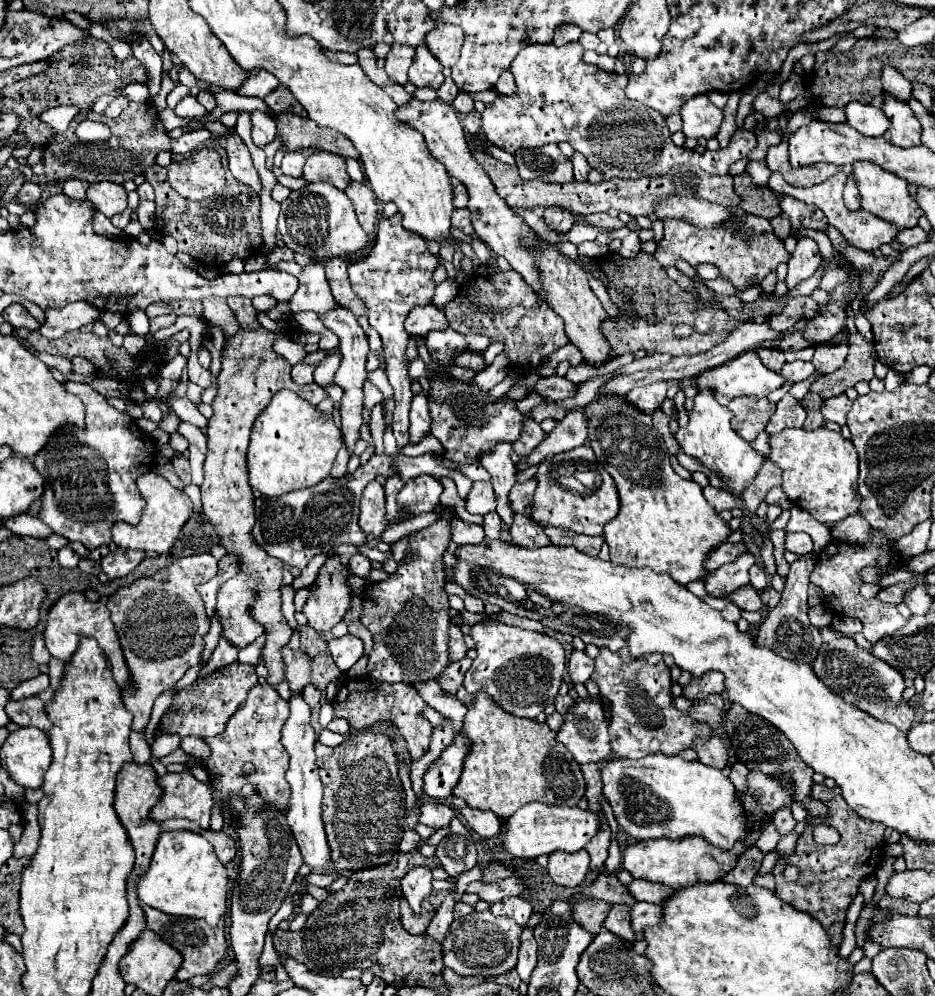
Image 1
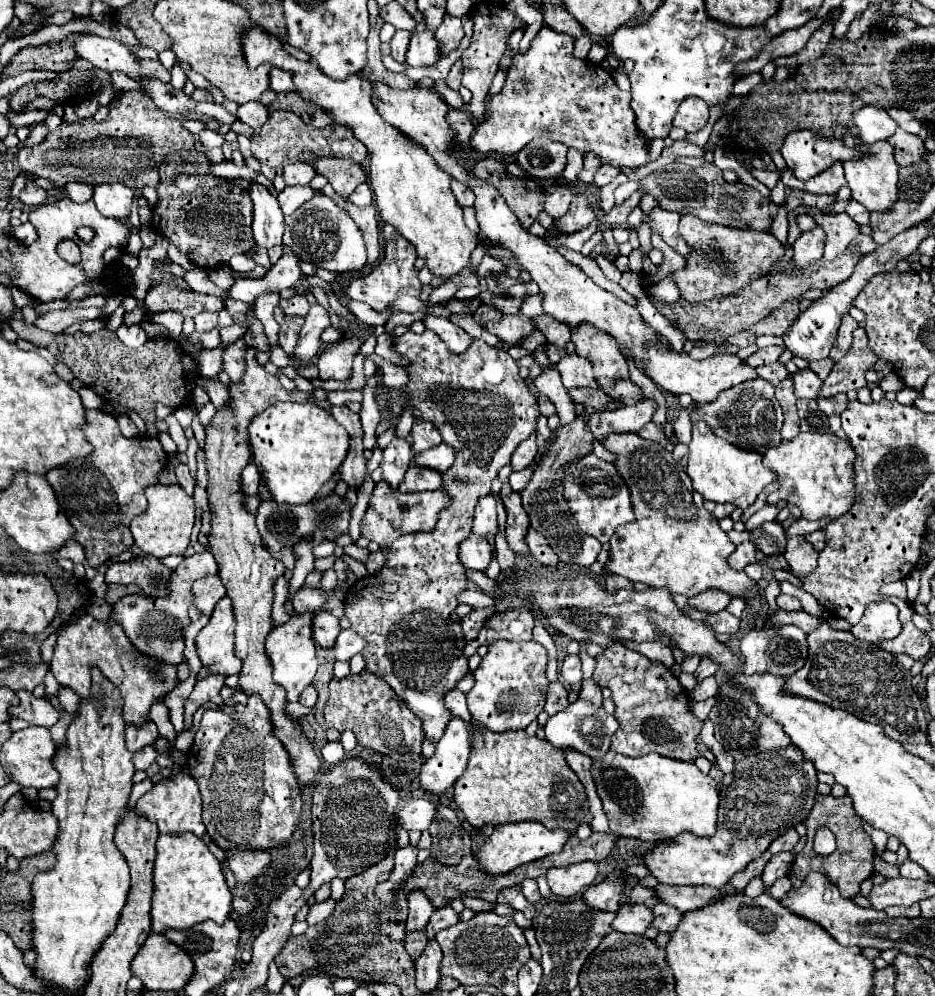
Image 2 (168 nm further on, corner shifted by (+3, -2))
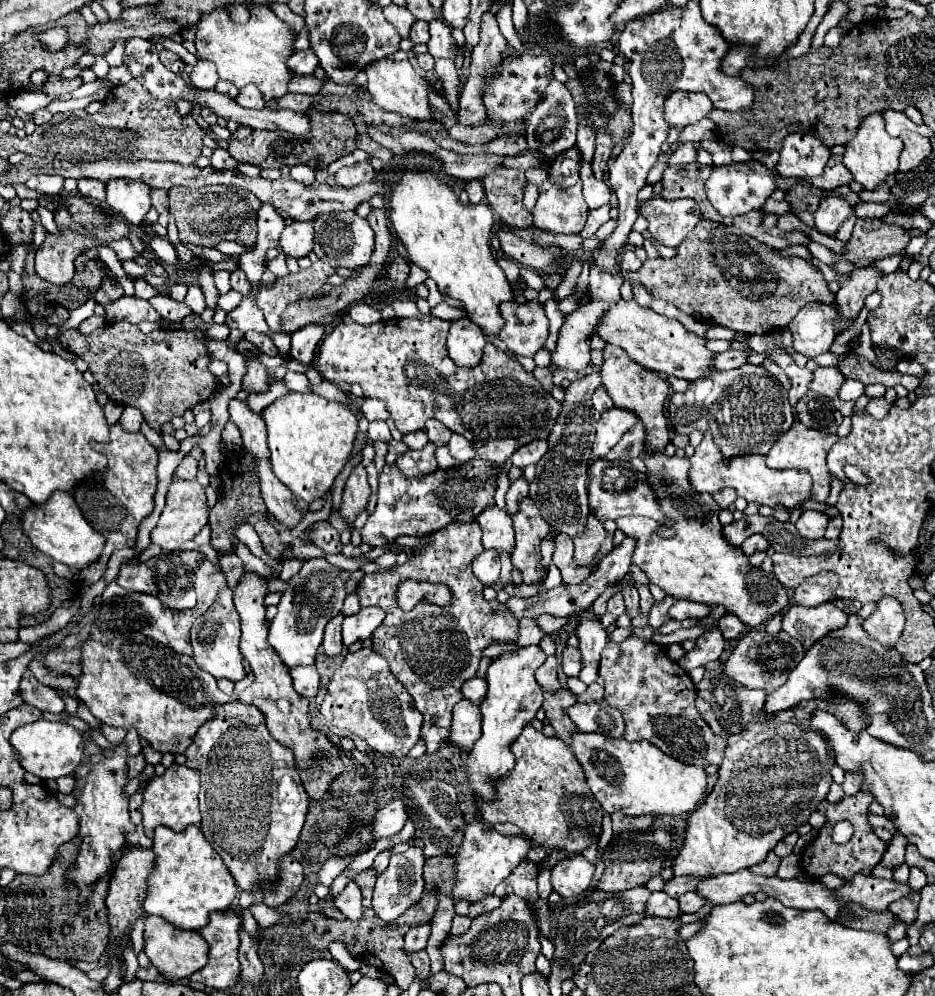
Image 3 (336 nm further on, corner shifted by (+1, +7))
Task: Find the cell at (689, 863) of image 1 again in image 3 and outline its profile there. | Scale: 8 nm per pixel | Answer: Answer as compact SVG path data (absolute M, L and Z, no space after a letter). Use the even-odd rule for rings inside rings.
M835 698L833 702L807 702L805 706L797 706L785 712L777 712L771 722L759 722L755 726L749 726L747 732L735 734L727 738L725 758L719 766L719 778L713 788L713 792L705 798L705 802L689 816L683 846L679 854L673 858L671 868L675 876L717 876L725 872L737 872L741 868L751 868L753 864L763 862L769 850L775 848L775 842L783 838L785 834L797 830L801 824L809 820L809 816L817 810L819 800L823 800L829 792L829 786L833 782L831 768L833 758L831 750L827 746L827 740L821 738L819 732L807 730L805 718L809 718L813 708L825 708L829 712L835 712L835 716L843 718L845 726L853 730L861 730L867 726L867 716L863 714L861 706L847 698Z

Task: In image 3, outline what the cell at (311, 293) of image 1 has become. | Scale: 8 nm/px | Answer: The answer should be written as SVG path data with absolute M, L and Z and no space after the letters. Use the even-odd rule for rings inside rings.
M307 324L301 330L291 334L291 358L309 366L315 356L315 348L325 334L323 324Z

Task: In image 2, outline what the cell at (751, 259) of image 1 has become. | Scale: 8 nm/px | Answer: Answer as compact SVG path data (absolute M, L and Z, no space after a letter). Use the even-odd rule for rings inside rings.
M655 207L649 217L647 217L647 225L651 227L653 233L659 233L661 239L671 247L675 249L677 253L681 253L683 257L689 255L689 247L687 243L677 237L677 213L671 213L671 211L665 211L661 207Z

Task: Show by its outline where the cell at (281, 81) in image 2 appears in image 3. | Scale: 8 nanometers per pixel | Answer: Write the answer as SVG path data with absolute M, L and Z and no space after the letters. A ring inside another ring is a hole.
M311 48L307 52L293 52L287 60L287 66L293 74L313 74L317 64L319 64L319 60L315 58Z

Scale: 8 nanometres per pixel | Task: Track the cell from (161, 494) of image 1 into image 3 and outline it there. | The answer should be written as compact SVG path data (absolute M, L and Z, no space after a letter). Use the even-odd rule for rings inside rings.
M173 480L169 486L169 492L167 492L165 510L161 512L159 524L151 532L151 542L161 546L167 552L175 552L175 550L179 550L179 546L183 542L193 540L195 534L207 524L207 520L209 518L207 518L207 502L205 502L203 486L197 480L193 480L193 482Z

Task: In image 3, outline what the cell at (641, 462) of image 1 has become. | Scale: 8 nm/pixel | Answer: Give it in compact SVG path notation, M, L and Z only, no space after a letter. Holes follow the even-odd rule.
M653 450L653 454L643 452L641 458L647 468L647 484L655 492L661 512L673 520L673 526L667 528L675 530L675 536L663 538L661 528L665 528L665 524L651 518L637 516L617 520L617 528L625 536L637 540L633 564L647 574L649 582L675 598L703 602L709 606L725 606L727 612L739 616L739 620L749 628L757 628L773 614L781 612L789 604L785 586L779 584L775 574L755 570L741 548L727 544L721 532L723 526L717 518L721 508L711 494L695 492L691 486L689 458L685 454L667 456L657 450Z

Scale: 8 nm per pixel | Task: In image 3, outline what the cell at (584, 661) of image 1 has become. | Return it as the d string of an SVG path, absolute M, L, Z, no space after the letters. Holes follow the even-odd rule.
M567 646L561 654L561 668L567 676L579 676L581 670L581 654L579 648L571 648Z

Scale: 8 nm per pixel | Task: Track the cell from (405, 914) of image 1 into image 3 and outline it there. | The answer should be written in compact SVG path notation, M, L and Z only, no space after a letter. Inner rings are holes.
M415 950L409 954L411 956L411 962L417 970L417 976L419 978L427 978L431 972L429 972L429 958L427 958L427 952L425 950Z

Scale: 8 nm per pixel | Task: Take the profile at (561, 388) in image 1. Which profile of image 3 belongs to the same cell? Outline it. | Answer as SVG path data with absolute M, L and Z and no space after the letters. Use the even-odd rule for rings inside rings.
M603 386L595 388L591 402L593 402L593 406L595 406L597 412L605 412L605 410L611 410L613 408L613 400L611 400L611 396L607 394L607 390Z

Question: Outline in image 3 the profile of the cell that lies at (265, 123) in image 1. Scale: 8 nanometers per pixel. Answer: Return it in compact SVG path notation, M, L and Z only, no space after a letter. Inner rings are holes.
M245 86L239 96L237 96L237 102L243 106L243 108L255 108L255 110L261 110L265 108L265 100L263 96L259 94L259 90L255 86Z

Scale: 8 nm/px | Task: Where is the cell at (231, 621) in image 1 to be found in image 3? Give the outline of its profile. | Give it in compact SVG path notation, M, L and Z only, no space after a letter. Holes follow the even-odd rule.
M227 588L227 590L219 592L219 598L215 598L213 606L201 618L197 618L197 622L191 630L191 644L195 650L197 666L215 678L229 678L233 682L245 678L243 656L239 652L239 634L241 634L239 614L235 614L233 594Z

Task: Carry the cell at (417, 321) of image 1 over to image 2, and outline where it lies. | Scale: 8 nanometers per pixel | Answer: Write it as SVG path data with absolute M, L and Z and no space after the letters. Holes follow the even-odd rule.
M427 315L427 317L423 319L423 323L425 323L427 329L435 331L435 333L441 337L441 341L449 347L449 351L455 353L455 355L465 353L467 347L471 345L471 341L473 341L473 337L471 337L469 333L465 333L461 327L457 327L455 323L451 323L451 321L445 319L445 317Z

